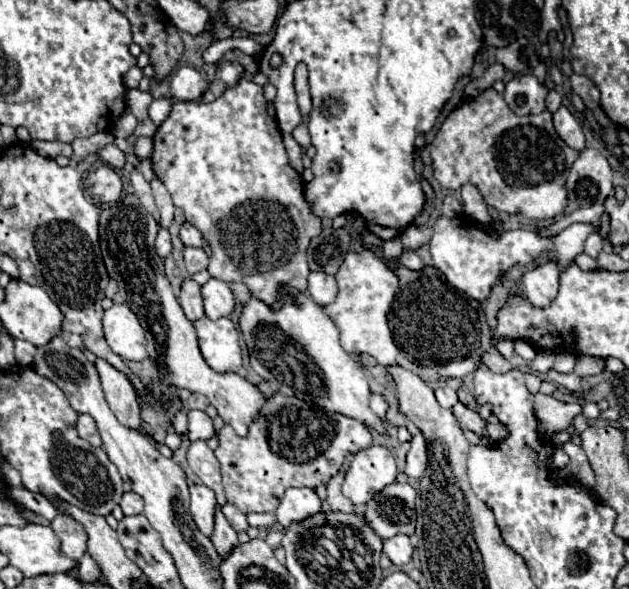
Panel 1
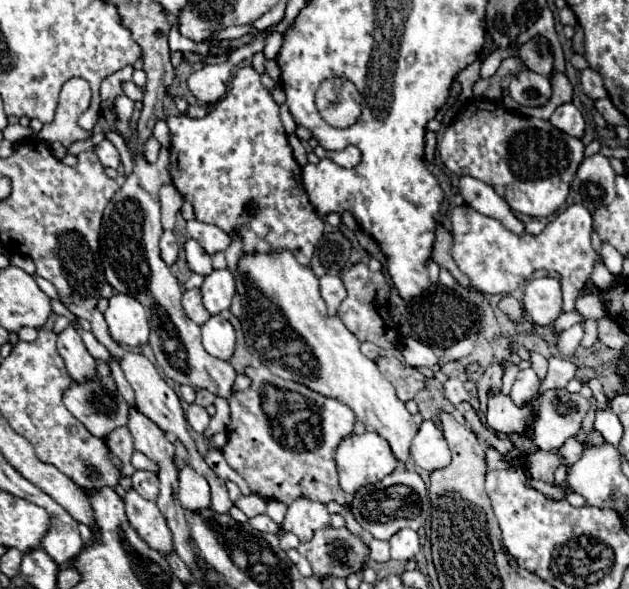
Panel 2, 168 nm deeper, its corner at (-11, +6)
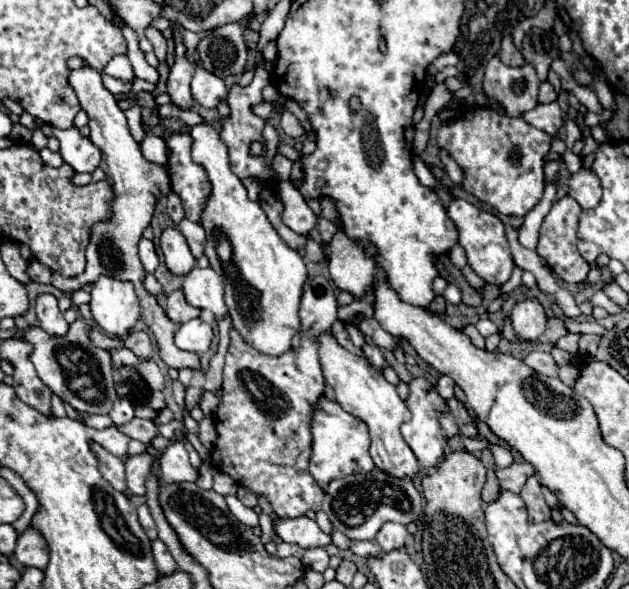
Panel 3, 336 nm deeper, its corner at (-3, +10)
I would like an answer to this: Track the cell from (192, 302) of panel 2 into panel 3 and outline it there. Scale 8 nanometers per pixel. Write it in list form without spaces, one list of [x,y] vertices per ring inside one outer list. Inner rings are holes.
[[[173,291],[167,295],[167,301],[165,301],[165,313],[167,317],[171,317],[171,321],[175,323],[185,323],[189,319],[195,319],[199,317],[199,309],[191,307],[185,303],[185,297],[183,297],[183,291]]]

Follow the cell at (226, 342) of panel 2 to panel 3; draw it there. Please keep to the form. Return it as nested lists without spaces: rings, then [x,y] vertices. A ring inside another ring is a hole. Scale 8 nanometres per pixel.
[[[191,319],[175,331],[175,345],[183,351],[193,351],[193,353],[205,353],[211,345],[213,331],[207,323],[201,319]]]

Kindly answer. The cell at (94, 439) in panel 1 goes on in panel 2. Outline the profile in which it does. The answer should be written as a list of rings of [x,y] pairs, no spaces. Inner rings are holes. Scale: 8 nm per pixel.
[[[99,363],[97,365],[97,371],[99,371],[99,381],[93,383],[93,381],[87,381],[87,383],[73,383],[69,387],[69,391],[65,393],[63,401],[65,401],[65,407],[95,435],[95,437],[101,437],[105,439],[113,429],[117,427],[123,427],[127,423],[127,409],[129,405],[125,403],[125,399],[119,395],[111,375],[109,375],[109,367],[105,363]]]

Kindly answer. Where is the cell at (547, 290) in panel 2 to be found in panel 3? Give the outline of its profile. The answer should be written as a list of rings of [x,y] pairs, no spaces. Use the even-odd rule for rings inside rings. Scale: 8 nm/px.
[[[521,299],[511,311],[513,331],[519,341],[537,341],[547,325],[545,309],[537,299]]]

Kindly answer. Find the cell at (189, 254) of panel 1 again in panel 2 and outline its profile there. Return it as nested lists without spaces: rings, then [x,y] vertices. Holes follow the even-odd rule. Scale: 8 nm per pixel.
[[[189,239],[185,243],[185,255],[187,255],[187,263],[189,263],[191,271],[201,273],[201,275],[209,275],[213,271],[211,255],[203,253],[203,249],[199,249],[199,243],[195,239]]]

